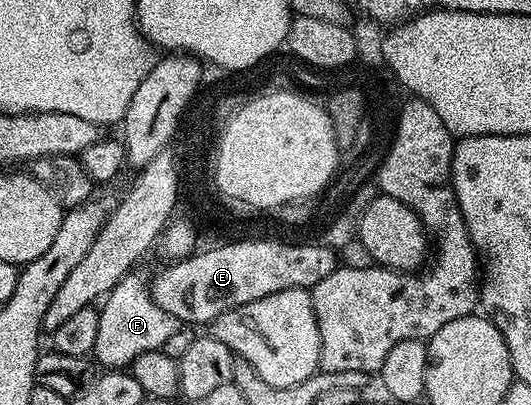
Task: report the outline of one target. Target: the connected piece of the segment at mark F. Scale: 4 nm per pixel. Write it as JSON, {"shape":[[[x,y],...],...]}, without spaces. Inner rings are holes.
{"shape":[[[131,272],[103,299],[99,310],[99,333],[95,335],[92,357],[98,358],[105,368],[128,367],[135,356],[165,347],[178,328],[177,318],[163,312],[163,308],[155,304],[150,283],[144,282],[137,272]]]}

